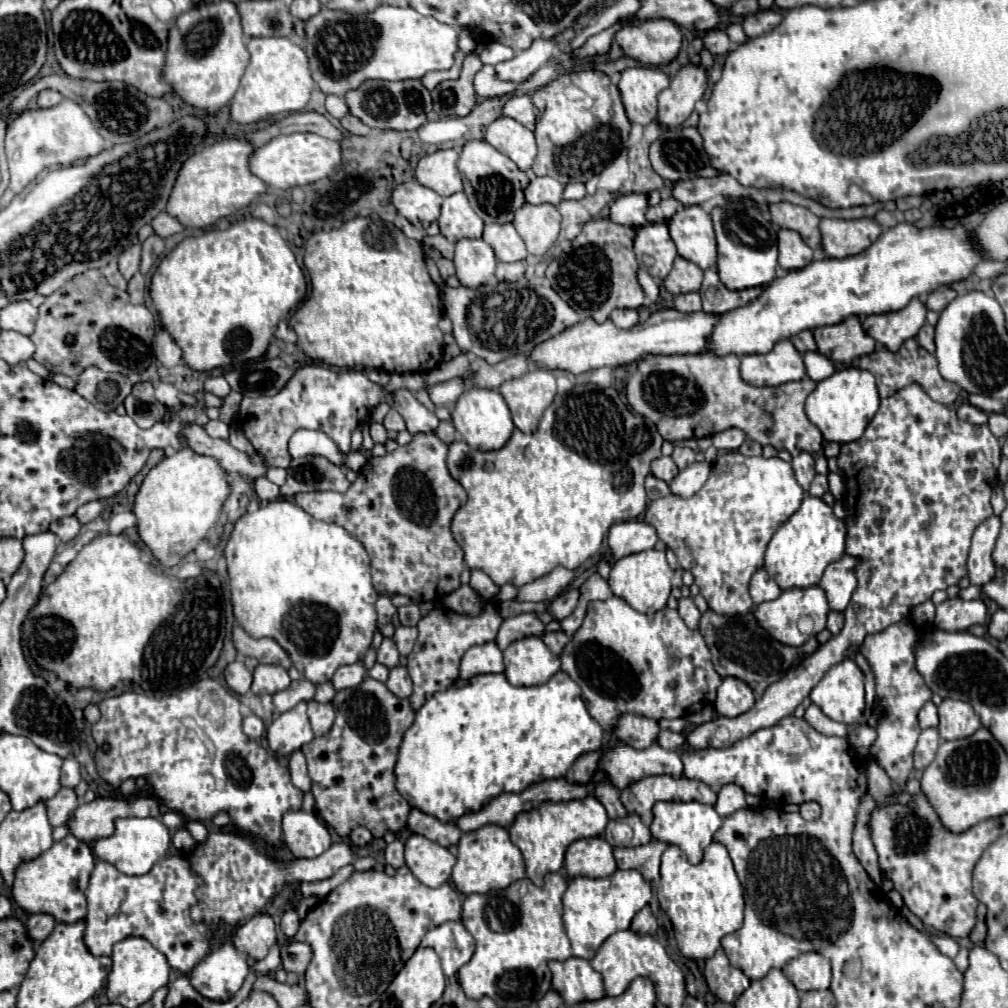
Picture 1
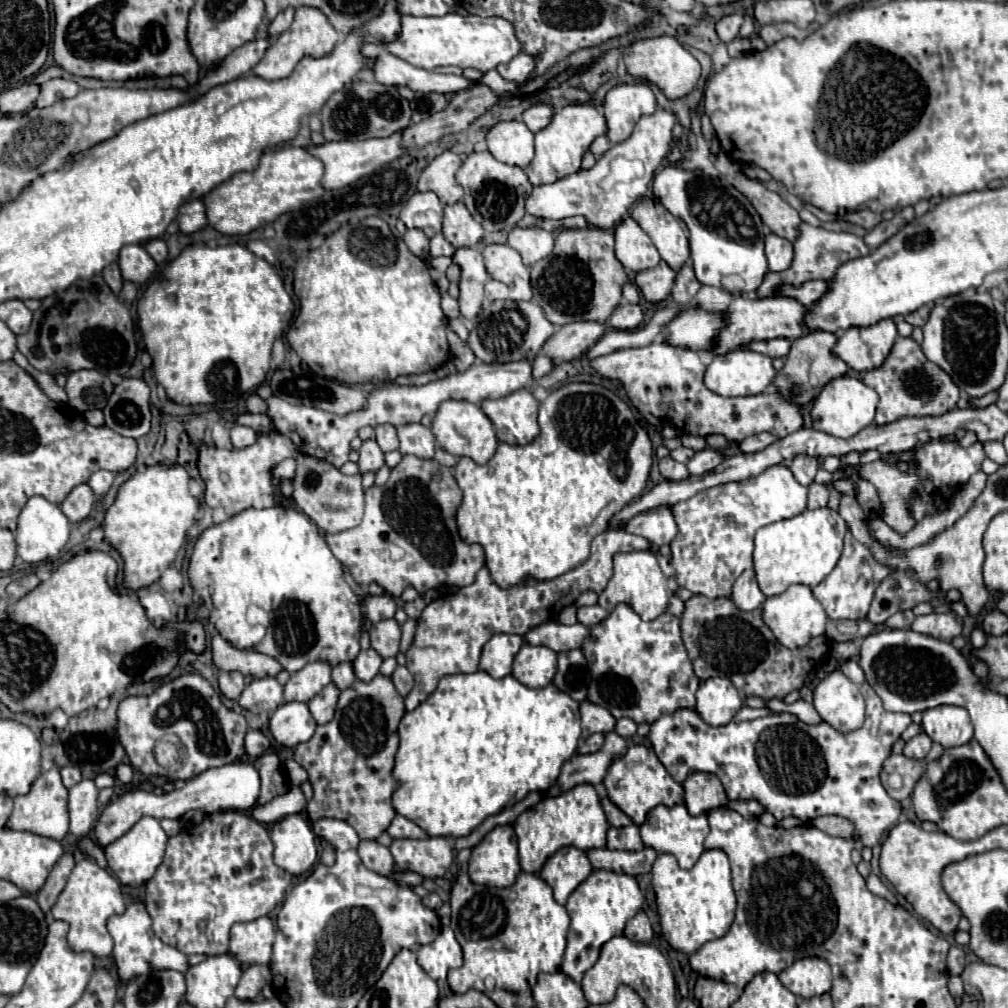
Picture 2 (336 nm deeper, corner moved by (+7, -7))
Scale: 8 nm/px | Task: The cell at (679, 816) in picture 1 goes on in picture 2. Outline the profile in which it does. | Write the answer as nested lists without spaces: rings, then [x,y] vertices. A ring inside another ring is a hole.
[[[675,804],[673,808],[667,806],[657,806],[647,814],[645,824],[641,826],[641,840],[645,846],[657,850],[659,854],[667,852],[673,854],[679,862],[681,868],[691,868],[699,856],[705,852],[703,840],[709,834],[709,824],[707,824],[707,814],[691,816],[683,804]]]

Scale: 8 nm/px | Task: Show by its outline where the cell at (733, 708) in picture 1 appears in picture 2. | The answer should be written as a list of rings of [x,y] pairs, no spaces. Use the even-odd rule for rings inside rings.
[[[709,678],[703,680],[697,690],[697,706],[699,716],[711,724],[721,726],[727,724],[741,708],[741,698],[731,680],[725,678]]]

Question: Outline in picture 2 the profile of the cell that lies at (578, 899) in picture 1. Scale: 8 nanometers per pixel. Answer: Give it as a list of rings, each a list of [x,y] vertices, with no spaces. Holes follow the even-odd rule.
[[[595,870],[585,882],[581,882],[573,894],[569,896],[565,908],[571,916],[571,926],[567,932],[567,950],[563,956],[561,972],[565,972],[571,980],[581,982],[583,974],[597,962],[601,946],[613,936],[621,936],[625,922],[633,918],[645,898],[637,886],[637,880],[629,874],[617,874],[609,870]]]

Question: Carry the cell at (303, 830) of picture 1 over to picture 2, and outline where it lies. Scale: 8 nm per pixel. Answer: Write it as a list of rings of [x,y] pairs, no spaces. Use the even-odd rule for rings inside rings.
[[[289,814],[283,820],[275,822],[271,828],[271,840],[275,844],[273,862],[279,868],[283,868],[285,872],[289,872],[293,876],[301,876],[313,868],[313,864],[317,860],[317,840],[315,840],[315,834],[313,834],[309,822],[301,814]]]

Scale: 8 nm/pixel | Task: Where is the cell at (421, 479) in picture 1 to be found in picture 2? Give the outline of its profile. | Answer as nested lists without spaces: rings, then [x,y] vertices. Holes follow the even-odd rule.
[[[403,456],[401,462],[391,470],[389,480],[383,486],[371,486],[365,490],[365,516],[357,528],[323,534],[323,540],[331,548],[333,556],[341,560],[351,572],[353,580],[361,588],[377,582],[393,598],[413,586],[419,594],[439,586],[469,586],[473,584],[477,572],[485,564],[483,548],[479,544],[467,544],[461,540],[455,524],[455,514],[461,504],[461,488],[453,478],[453,470],[441,466],[437,460],[421,460],[417,456]]]

